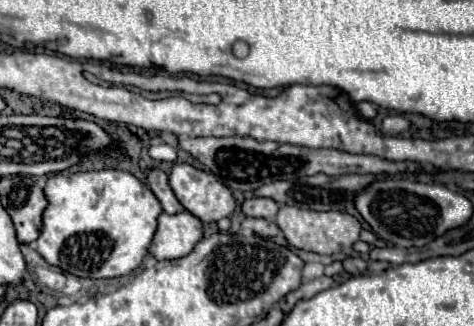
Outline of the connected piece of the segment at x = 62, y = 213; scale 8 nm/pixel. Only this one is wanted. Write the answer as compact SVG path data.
M103 169L89 173L73 173L73 175L51 175L43 189L47 197L47 207L43 213L41 235L35 241L37 253L55 267L63 271L87 277L87 279L107 279L121 277L137 269L147 253L147 247L157 231L157 217L161 215L161 203L155 193L141 183L135 175L119 169Z

